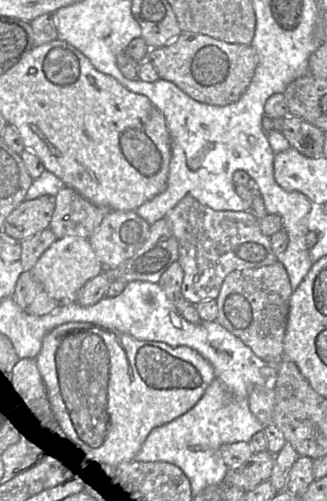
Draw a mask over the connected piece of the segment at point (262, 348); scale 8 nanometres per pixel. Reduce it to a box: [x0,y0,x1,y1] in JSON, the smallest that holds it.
[215,261,292,363]

